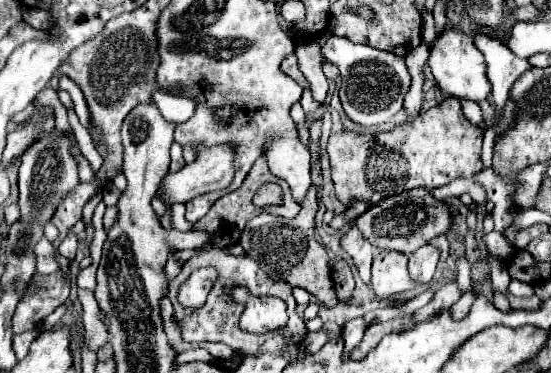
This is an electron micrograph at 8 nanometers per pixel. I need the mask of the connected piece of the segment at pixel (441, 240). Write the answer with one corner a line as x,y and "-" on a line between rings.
441,234
433,239
431,239
428,243
432,244
435,247
438,247
441,251
440,261
445,261
449,256
449,242
445,236
445,234

